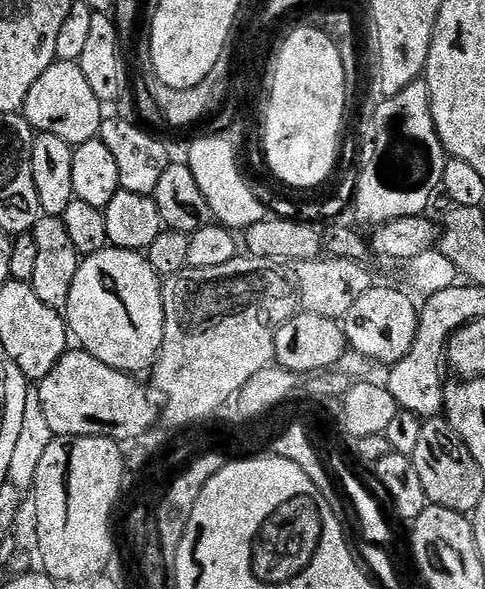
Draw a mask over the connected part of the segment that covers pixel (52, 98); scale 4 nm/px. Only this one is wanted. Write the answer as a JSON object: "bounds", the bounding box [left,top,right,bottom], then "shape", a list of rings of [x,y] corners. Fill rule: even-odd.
{"bounds":[21,60,105,146],"shape":[[[56,60],[29,87],[29,95],[25,99],[21,113],[27,118],[31,128],[39,133],[57,135],[57,139],[65,139],[71,146],[98,138],[99,128],[105,116],[105,105],[93,95],[93,87],[89,87],[89,79],[85,79],[85,71],[73,61]]]}

